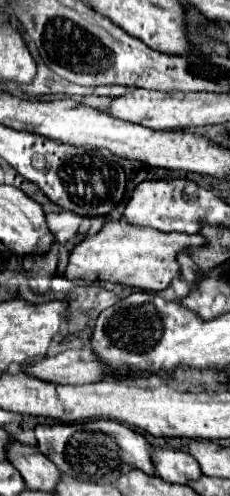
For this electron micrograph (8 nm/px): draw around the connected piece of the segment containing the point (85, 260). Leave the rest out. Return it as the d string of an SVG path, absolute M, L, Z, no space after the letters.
M108 221L96 235L86 235L70 253L66 271L58 271L56 275L82 285L80 279L90 281L116 281L128 287L138 287L142 291L162 291L166 289L174 277L180 275L180 265L176 255L186 247L202 245L204 237L186 235L186 233L164 233L158 229L136 227L124 221Z

